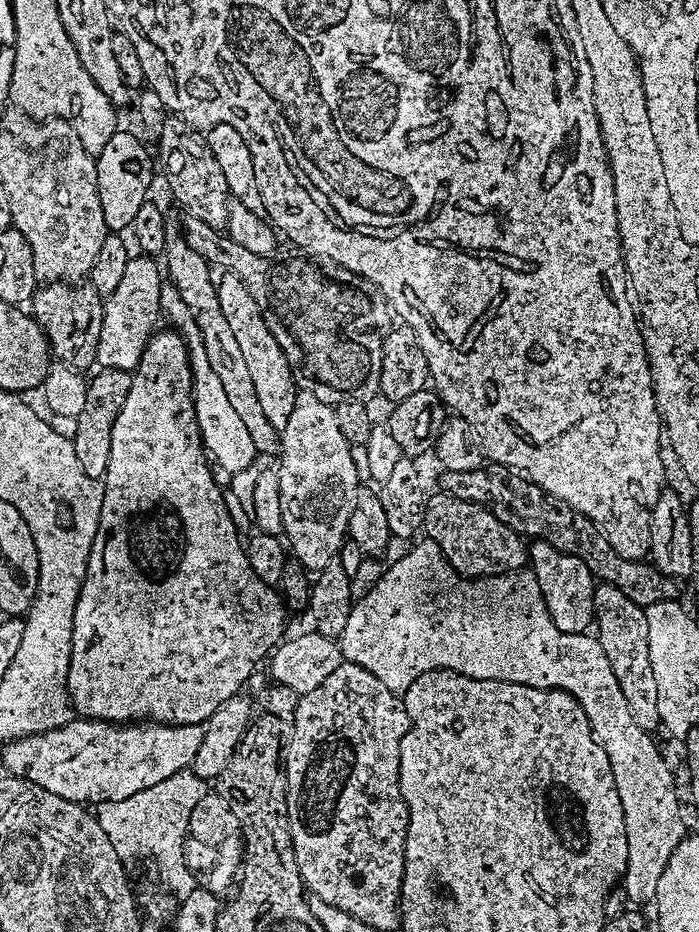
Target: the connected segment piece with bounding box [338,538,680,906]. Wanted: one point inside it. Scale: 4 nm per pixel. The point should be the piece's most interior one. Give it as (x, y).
(423, 616)

